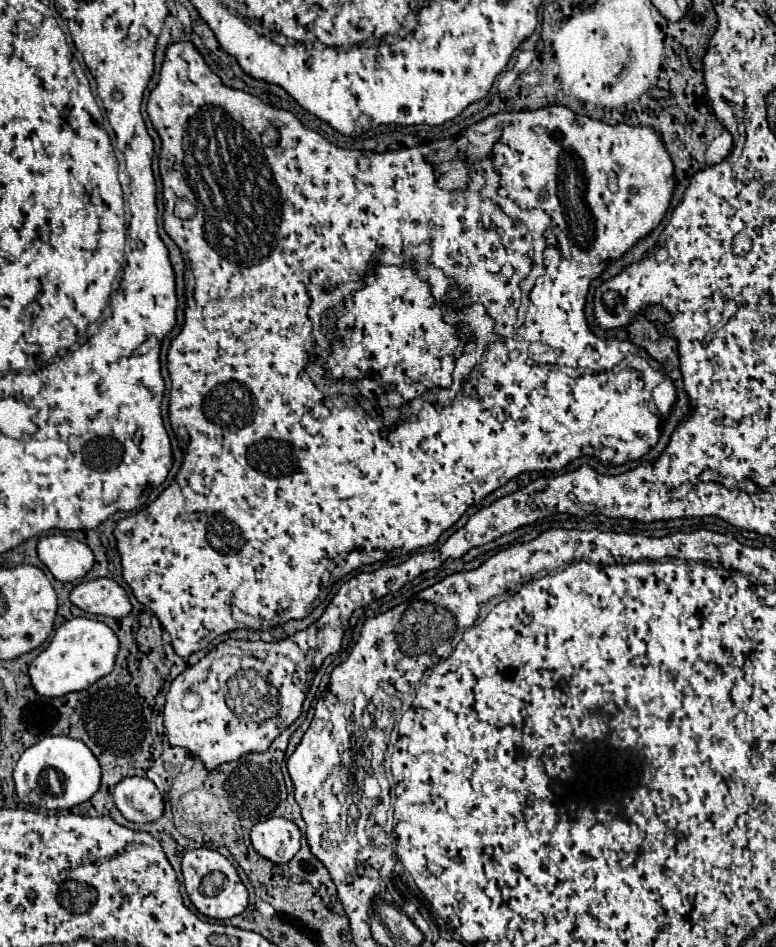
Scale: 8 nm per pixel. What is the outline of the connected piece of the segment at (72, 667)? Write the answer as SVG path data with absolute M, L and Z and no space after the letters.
M71 618L57 628L51 644L31 662L29 666L31 684L37 690L37 694L47 698L85 690L113 670L117 652L119 652L117 634L105 622L89 618Z

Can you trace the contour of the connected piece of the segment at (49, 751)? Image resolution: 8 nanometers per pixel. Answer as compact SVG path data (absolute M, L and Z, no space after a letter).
M45 736L21 754L13 780L23 802L29 802L29 794L35 792L47 810L67 810L87 802L99 790L101 766L81 740L67 736Z

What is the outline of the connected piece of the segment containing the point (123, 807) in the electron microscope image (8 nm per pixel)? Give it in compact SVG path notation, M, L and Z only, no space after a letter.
M123 778L113 790L113 800L129 822L145 824L163 816L163 796L149 778Z

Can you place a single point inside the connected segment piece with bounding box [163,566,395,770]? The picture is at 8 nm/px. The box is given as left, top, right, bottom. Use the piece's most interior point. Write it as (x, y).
(229, 718)

